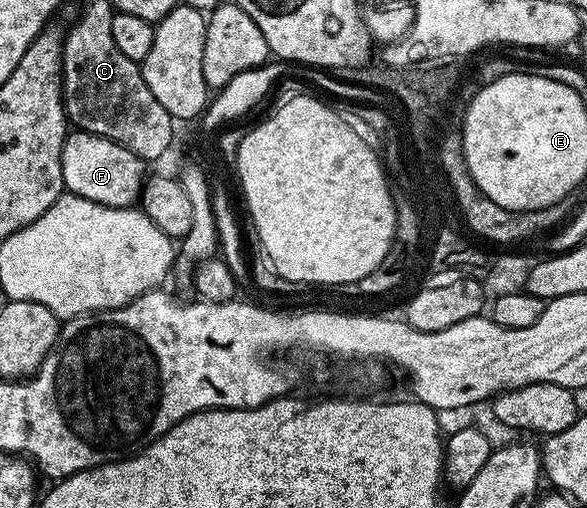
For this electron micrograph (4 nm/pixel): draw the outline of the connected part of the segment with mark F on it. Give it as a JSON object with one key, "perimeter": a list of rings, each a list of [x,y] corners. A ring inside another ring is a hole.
{"perimeter":[[[76,129],[65,136],[61,164],[65,191],[87,197],[87,201],[95,201],[99,205],[134,206],[140,200],[141,188],[147,178],[146,164],[138,155],[109,139]]]}

